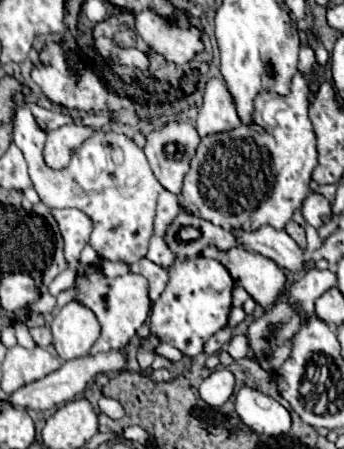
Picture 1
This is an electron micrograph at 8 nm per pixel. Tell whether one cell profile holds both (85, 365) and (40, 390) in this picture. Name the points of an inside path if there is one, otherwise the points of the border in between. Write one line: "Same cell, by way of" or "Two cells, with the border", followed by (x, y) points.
Same cell, by way of (63, 377)

